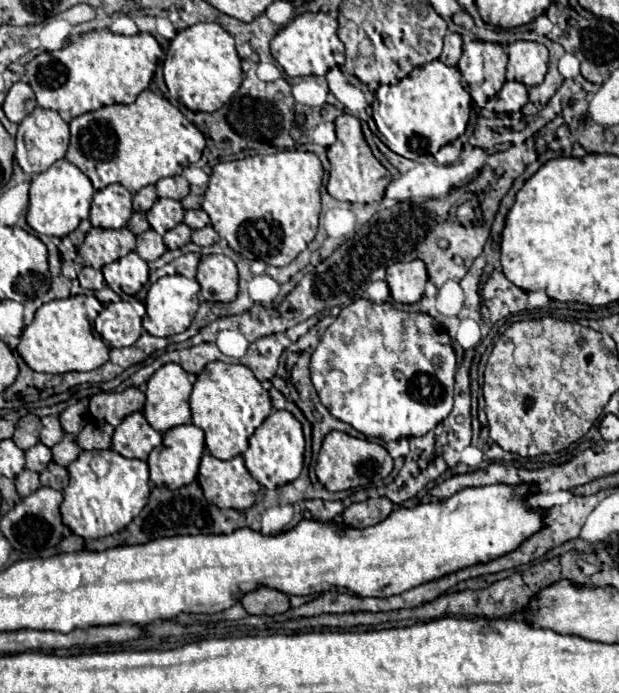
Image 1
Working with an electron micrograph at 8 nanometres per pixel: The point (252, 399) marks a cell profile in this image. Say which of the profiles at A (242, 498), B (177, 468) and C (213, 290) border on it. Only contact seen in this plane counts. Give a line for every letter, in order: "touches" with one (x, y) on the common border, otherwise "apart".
A: touches (222, 459)
B: touches (203, 434)
C: apart

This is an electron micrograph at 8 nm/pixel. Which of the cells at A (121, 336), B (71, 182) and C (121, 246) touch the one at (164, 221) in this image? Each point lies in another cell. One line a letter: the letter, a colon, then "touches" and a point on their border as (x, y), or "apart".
A: apart
B: apart
C: apart

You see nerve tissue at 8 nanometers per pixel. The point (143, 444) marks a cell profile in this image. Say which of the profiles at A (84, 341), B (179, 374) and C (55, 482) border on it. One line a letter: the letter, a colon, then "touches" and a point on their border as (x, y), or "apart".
A: apart
B: touches (149, 423)
C: apart

